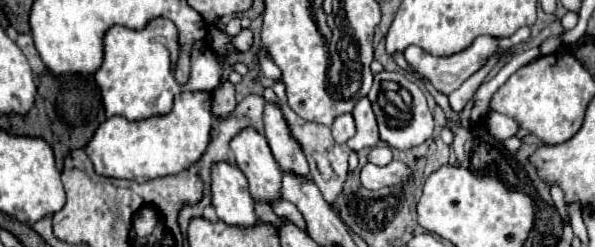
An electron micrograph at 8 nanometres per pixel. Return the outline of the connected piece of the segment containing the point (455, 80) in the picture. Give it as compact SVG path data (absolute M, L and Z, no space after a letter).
M479 35L467 49L459 51L459 53L453 53L453 55L447 55L447 57L435 57L431 53L427 53L425 49L421 47L407 47L407 63L417 71L421 73L427 81L431 81L431 85L441 91L443 95L451 95L455 89L461 87L461 83L465 79L469 79L485 61L489 55L493 55L497 51L497 39L495 37L489 37L489 35Z

